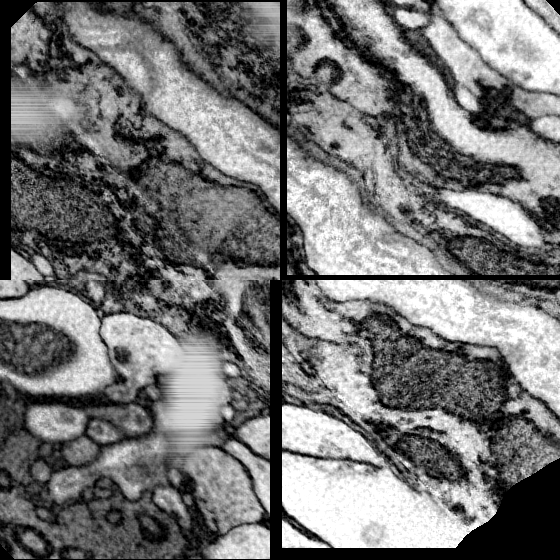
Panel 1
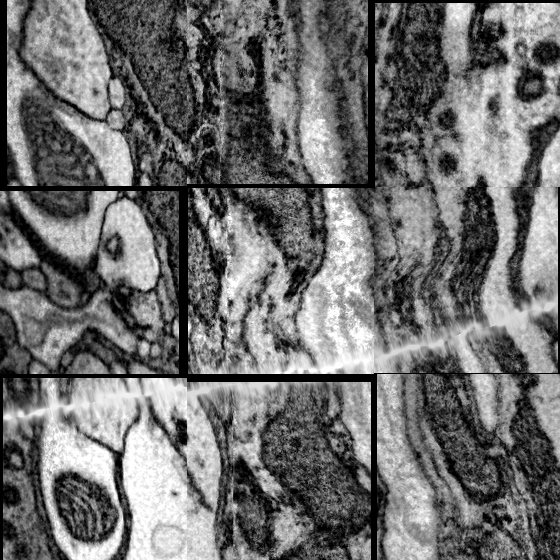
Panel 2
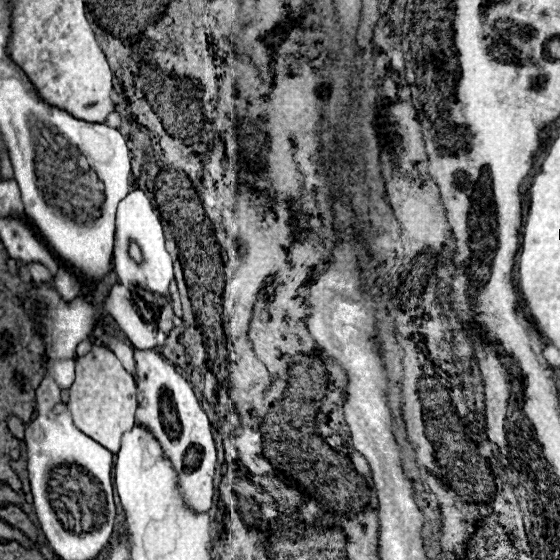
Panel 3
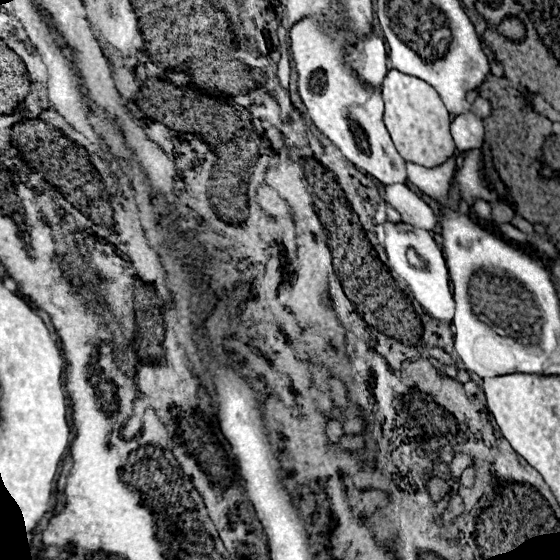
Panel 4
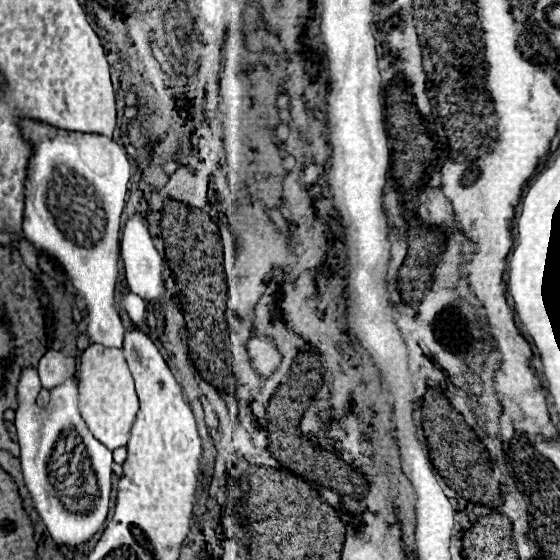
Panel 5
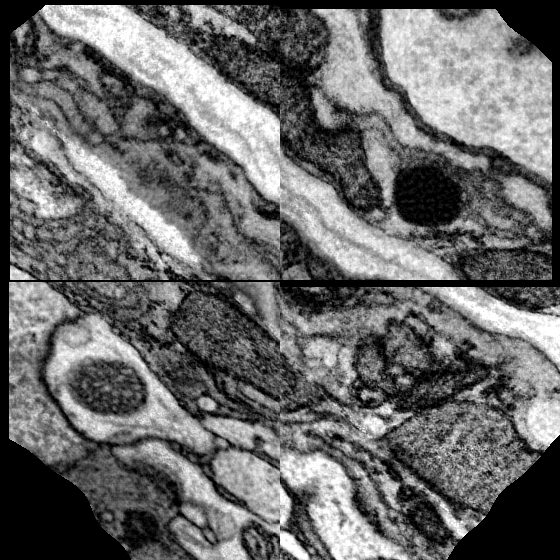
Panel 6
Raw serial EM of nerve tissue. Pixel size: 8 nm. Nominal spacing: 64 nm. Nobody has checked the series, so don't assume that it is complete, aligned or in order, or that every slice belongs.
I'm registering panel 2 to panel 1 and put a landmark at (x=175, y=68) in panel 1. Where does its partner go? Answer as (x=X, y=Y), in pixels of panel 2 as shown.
(x=336, y=44)

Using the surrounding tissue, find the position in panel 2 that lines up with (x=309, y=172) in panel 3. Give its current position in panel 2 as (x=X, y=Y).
(x=298, y=170)

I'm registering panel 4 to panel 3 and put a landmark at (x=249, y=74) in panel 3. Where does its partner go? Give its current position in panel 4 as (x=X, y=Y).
(x=367, y=469)

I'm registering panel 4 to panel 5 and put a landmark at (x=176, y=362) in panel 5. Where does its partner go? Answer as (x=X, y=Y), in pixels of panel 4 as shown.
(x=357, y=172)

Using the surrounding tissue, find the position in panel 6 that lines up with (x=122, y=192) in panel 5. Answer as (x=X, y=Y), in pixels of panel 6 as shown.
(x=117, y=336)

